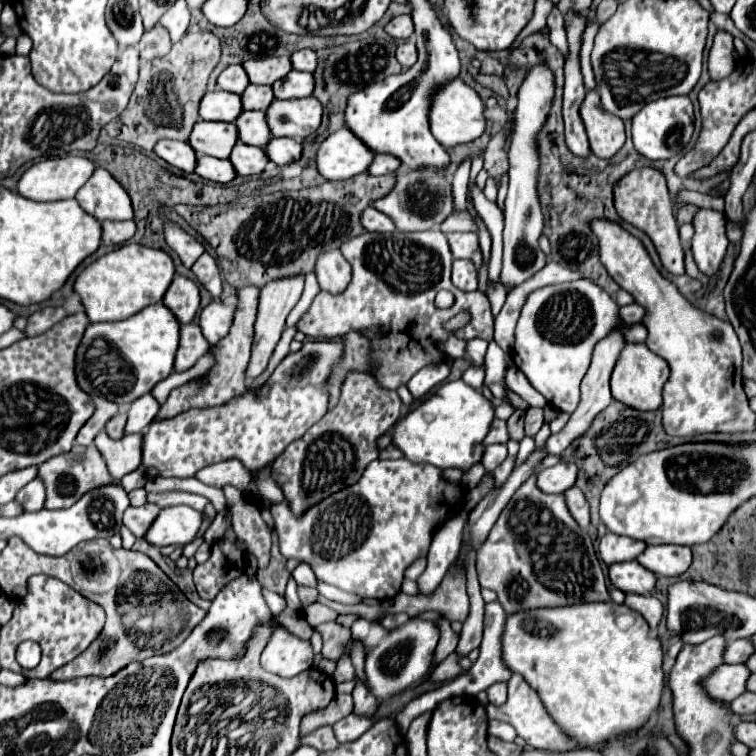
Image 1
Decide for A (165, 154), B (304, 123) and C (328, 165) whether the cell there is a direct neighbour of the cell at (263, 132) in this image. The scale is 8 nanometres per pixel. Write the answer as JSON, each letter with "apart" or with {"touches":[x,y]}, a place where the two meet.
{"A":"apart","B":{"touches":[267,124]},"C":"apart"}

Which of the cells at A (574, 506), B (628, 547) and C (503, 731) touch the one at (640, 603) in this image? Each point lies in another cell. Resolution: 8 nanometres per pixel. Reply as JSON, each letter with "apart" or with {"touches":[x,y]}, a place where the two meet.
{"A":"apart","B":"apart","C":"apart"}

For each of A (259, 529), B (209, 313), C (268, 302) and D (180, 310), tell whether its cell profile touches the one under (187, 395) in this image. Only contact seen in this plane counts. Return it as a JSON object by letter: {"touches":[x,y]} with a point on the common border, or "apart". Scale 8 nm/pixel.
{"A":"apart","B":{"touches":[229,327]},"C":{"touches":[253,337]},"D":"apart"}

